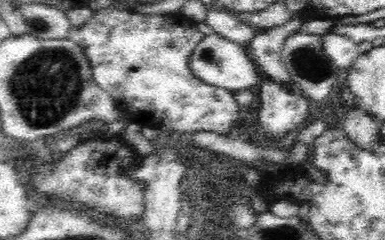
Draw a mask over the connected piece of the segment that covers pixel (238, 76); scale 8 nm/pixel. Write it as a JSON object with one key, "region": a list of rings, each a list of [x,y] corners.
{"region":[[[217,33],[205,35],[189,56],[189,68],[199,80],[209,86],[226,88],[232,92],[247,90],[261,83],[255,65],[243,45],[231,42]]]}

